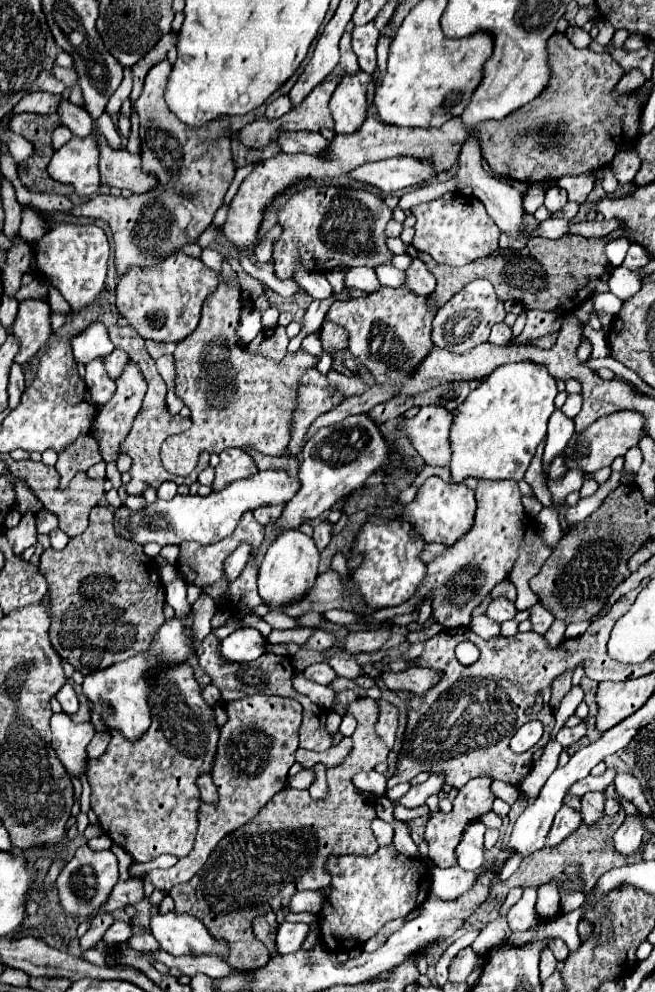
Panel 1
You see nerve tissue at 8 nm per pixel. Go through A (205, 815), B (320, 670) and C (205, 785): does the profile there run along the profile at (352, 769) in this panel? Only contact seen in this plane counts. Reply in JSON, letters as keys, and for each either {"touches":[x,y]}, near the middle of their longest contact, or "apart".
{"A":{"touches":[226,836]},"B":"apart","C":"apart"}

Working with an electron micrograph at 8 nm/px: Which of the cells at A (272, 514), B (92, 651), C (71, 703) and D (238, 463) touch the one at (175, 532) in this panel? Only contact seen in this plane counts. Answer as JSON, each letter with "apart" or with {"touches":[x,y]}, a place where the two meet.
{"A":{"touches":[268,504]},"B":{"touches":[137,543]},"C":"apart","D":{"touches":[234,481]}}

